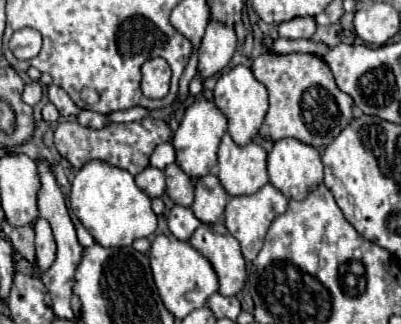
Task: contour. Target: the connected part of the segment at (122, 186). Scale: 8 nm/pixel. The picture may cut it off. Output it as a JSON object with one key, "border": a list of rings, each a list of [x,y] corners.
{"border":[[[89,160],[77,170],[69,194],[71,210],[101,246],[131,246],[135,238],[155,232],[157,216],[151,210],[151,198],[137,188],[135,178],[105,160]]]}

